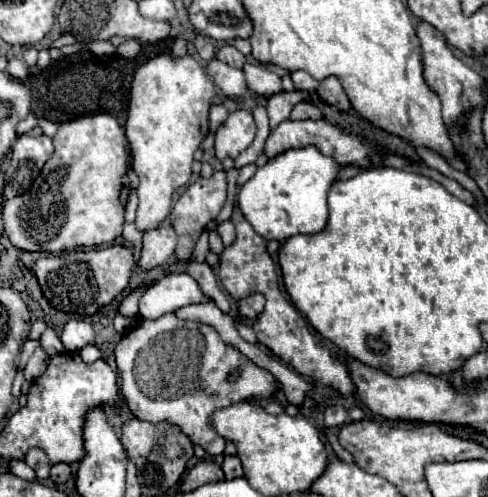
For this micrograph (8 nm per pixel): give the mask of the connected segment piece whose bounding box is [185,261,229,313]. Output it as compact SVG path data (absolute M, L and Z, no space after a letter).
M189 261L187 263L187 269L185 269L201 287L201 291L205 295L209 295L225 313L229 313L229 301L227 297L221 297L221 289L217 287L217 279L213 275L213 269L207 265L207 263L195 263L195 261Z

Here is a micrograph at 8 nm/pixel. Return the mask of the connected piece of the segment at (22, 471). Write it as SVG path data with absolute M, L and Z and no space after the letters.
M11 461L11 463L9 463L9 471L11 471L13 475L25 479L25 481L37 481L35 471L33 471L25 461Z

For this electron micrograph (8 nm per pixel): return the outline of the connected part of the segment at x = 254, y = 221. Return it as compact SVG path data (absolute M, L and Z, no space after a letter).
M313 145L303 149L289 149L287 153L277 155L265 167L259 167L257 173L241 187L237 195L237 207L251 227L265 241L283 243L297 233L319 233L327 219L327 193L335 183L335 175L343 167L333 159L321 155Z

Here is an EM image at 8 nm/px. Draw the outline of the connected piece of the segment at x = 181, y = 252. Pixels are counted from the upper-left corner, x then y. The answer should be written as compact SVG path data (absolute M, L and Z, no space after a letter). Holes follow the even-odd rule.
M215 171L209 179L203 179L199 177L195 183L191 183L187 187L187 191L177 199L177 203L173 205L173 211L171 211L171 221L173 221L173 227L179 235L179 245L175 249L175 255L177 259L183 259L187 261L193 253L193 247L197 243L197 239L201 237L205 225L215 217L219 215L221 207L225 205L227 201L227 173L225 171ZM191 221L193 221L193 227L191 227Z

